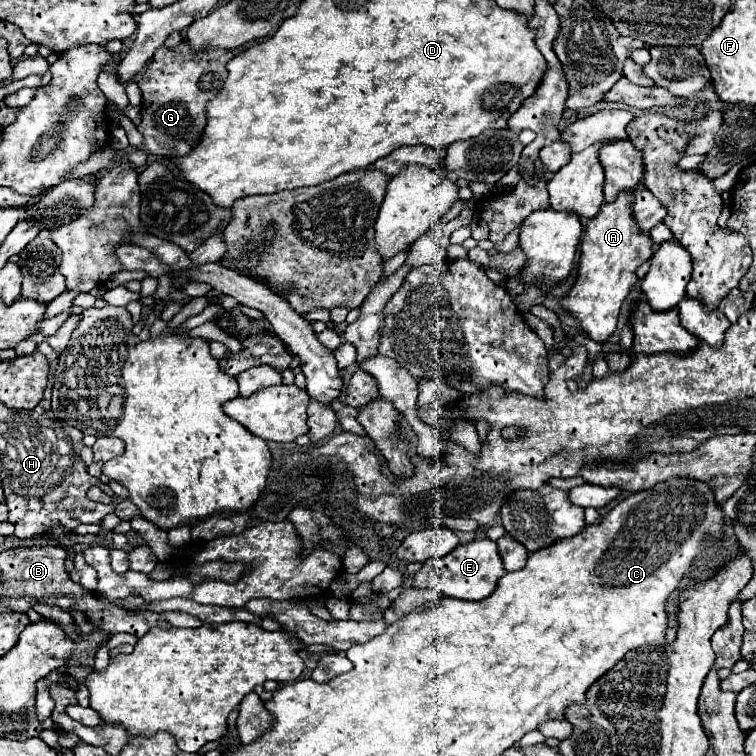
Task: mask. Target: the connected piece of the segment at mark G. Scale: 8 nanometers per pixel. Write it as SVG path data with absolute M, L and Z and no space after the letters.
M188 42L168 50L160 46L148 68L144 70L138 86L142 90L142 122L138 132L144 136L144 148L150 154L176 158L194 150L206 128L206 106L210 98L222 88L228 70L226 64L234 54L230 50L206 50L192 52Z

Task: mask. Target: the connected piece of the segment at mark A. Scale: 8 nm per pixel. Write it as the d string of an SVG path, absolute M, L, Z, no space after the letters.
M622 190L614 202L606 202L596 218L588 222L580 244L578 280L570 294L562 300L562 306L580 320L582 330L596 342L608 340L614 332L622 302L638 282L636 268L652 256L654 240L648 232L640 230L636 218L632 216L632 202L632 192Z

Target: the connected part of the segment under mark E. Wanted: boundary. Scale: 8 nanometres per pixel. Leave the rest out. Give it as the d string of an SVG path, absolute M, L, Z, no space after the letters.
M484 538L484 540L474 540L470 544L462 544L442 558L426 560L422 564L422 568L414 574L412 586L432 588L444 596L460 598L460 600L482 600L494 592L496 582L504 574L506 574L506 570L502 568L502 560L500 560L496 542Z

